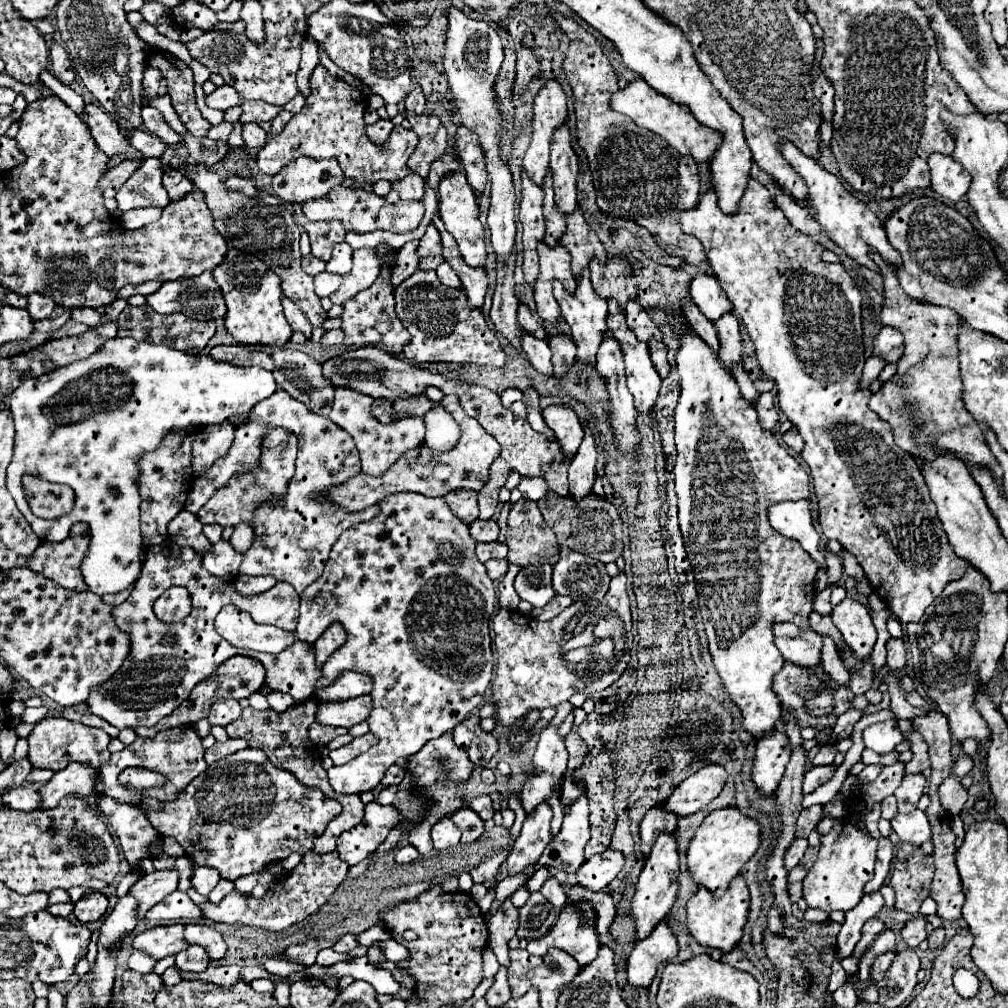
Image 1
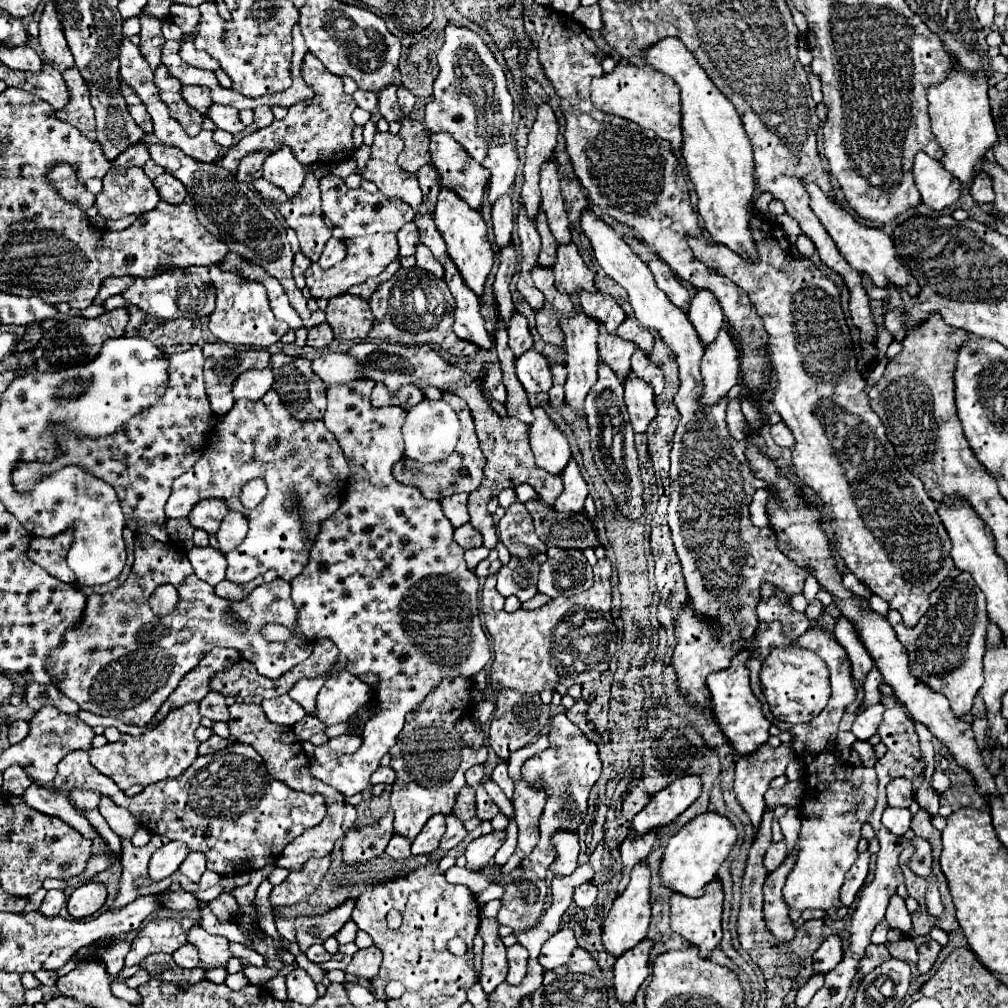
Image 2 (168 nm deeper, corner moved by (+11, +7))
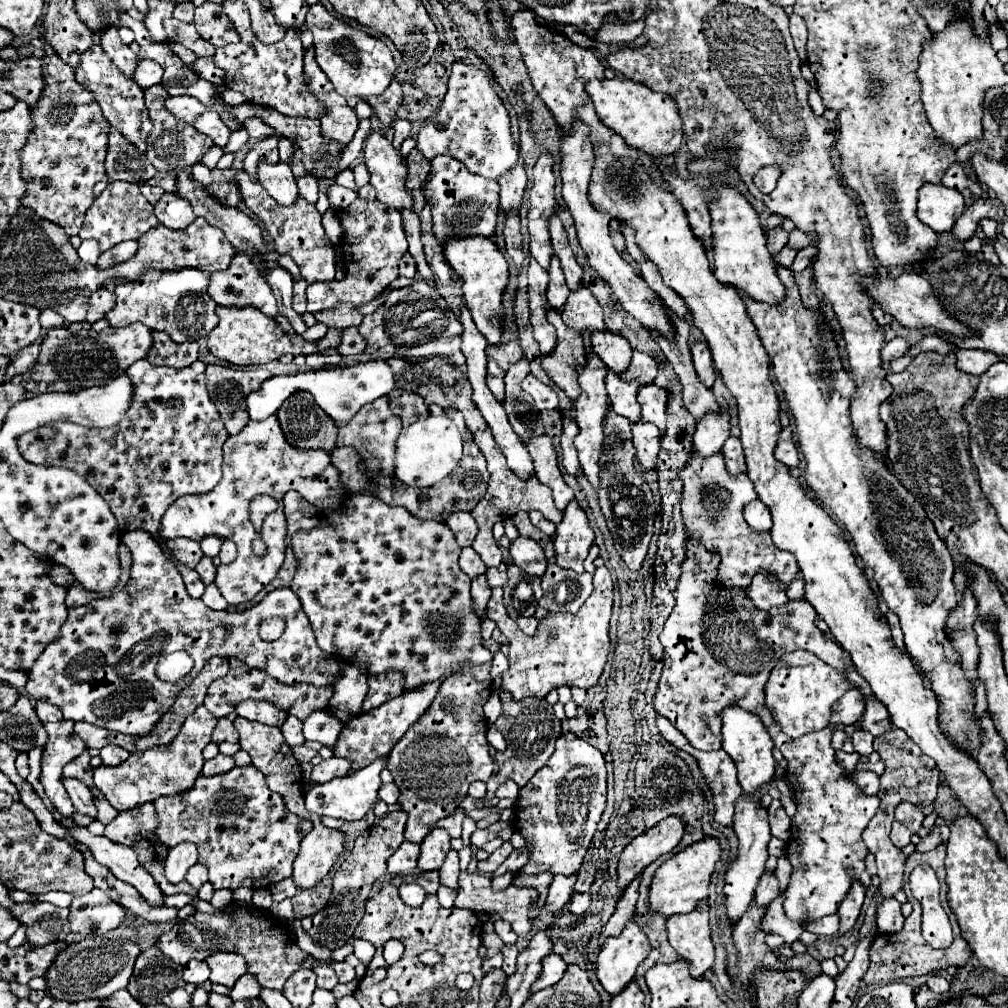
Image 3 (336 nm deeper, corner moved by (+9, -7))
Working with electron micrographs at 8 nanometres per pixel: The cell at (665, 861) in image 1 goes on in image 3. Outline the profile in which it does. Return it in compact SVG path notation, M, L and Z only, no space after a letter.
M634 920L624 928L622 936L606 940L596 962L596 978L602 988L616 996L626 988L636 974L638 964L648 956L650 942L646 934L634 924Z

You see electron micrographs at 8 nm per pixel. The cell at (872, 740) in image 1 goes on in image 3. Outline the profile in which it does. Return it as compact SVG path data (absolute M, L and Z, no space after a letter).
M866 730L854 732L852 734L854 752L858 752L860 756L870 756L872 754L872 740L874 740L874 736L870 736L870 732L866 732Z

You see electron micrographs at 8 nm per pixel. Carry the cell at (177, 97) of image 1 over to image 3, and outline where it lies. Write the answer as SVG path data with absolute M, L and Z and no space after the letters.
M156 84L154 88L146 90L144 102L146 102L146 108L148 108L148 116L154 124L154 128L148 134L146 158L150 160L150 164L158 172L172 172L172 170L194 166L214 146L214 142L208 136L202 136L194 126L190 126L190 124L174 118L170 112L166 112L164 100L166 100L166 90L164 90L162 84Z

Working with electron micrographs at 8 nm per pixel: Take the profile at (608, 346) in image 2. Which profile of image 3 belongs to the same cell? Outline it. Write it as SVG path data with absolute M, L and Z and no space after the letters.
M608 370L606 376L606 388L610 396L610 406L618 416L628 418L630 422L640 422L640 408L638 408L638 386L626 384L620 376L614 376L614 372Z

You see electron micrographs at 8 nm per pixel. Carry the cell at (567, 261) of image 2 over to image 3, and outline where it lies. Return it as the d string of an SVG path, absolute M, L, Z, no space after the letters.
M584 286L570 294L566 306L562 308L562 320L568 328L572 328L578 334L606 330L602 320L602 308L592 296L592 292Z

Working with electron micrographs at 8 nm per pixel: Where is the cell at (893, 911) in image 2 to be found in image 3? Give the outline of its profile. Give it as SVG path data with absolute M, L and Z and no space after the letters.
M886 898L878 906L878 932L898 932L904 924L904 916L900 912L900 902L896 898Z

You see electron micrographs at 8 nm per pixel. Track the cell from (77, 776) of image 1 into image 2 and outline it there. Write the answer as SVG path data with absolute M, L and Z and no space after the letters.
M240 742L230 744L218 754L198 756L180 778L146 786L136 796L126 796L108 776L90 764L88 752L76 750L60 760L52 786L62 792L94 790L108 796L116 806L130 810L150 834L162 834L184 842L188 850L204 852L208 870L220 876L264 868L280 856L288 842L326 816L326 802L320 794L298 792L274 780L264 770L260 754L250 744Z

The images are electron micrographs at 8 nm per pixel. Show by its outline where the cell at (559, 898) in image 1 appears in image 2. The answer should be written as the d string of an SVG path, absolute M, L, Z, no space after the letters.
M556 714L552 718L548 736L550 736L550 746L544 752L528 758L522 766L522 776L528 782L542 778L542 786L548 796L544 814L540 818L540 842L536 844L536 850L532 850L532 854L528 858L524 858L520 864L524 870L534 872L540 880L546 880L548 866L556 858L556 850L550 842L550 836L556 830L576 830L580 826L580 822L586 816L588 792L596 784L596 780L600 778L600 772L602 772L602 762L598 758L596 746L580 732L580 728L576 724L572 724L566 718L566 714Z

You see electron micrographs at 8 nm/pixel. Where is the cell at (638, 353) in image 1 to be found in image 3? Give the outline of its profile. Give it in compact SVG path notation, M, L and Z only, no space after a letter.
M632 424L632 444L636 448L636 460L640 462L642 472L656 470L658 450L660 450L660 432L654 424Z

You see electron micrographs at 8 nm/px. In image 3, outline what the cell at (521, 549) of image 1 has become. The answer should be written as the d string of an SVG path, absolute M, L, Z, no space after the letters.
M518 536L510 544L510 556L514 558L514 564L530 576L542 576L546 572L548 562L546 562L544 550L540 548L540 544L536 540Z

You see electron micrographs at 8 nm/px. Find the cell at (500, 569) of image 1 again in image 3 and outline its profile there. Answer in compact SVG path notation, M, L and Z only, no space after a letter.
M500 564L498 568L488 568L486 580L488 580L488 586L490 586L490 588L504 586L504 584L508 582L508 576L506 576L506 564Z

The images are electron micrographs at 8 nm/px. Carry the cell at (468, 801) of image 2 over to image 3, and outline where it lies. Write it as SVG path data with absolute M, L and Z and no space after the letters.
M458 808L452 816L444 818L444 820L438 820L436 828L444 828L452 838L460 838L460 832L462 832L462 820L464 820L464 810Z

